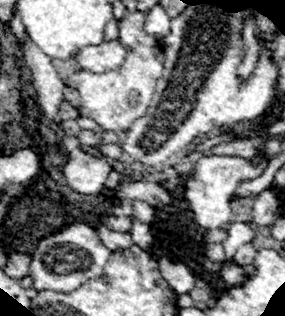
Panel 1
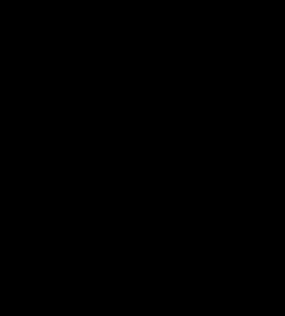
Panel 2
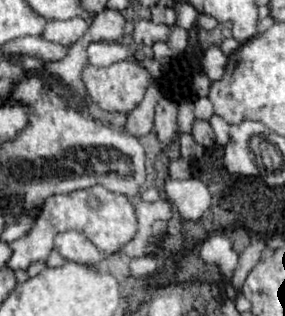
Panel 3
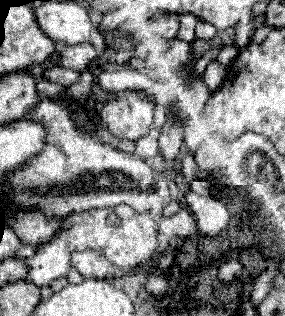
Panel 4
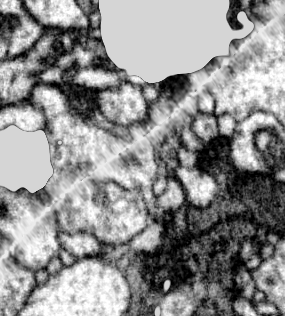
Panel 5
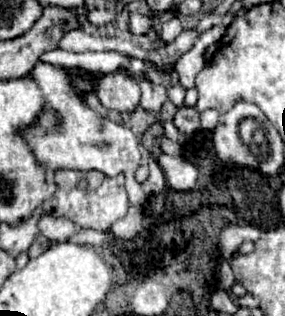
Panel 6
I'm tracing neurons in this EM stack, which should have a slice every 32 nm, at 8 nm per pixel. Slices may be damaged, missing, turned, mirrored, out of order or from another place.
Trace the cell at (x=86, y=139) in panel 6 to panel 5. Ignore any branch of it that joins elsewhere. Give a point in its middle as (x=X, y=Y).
(x=74, y=157)

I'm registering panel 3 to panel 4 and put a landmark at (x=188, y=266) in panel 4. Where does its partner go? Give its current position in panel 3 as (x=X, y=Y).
(x=171, y=246)

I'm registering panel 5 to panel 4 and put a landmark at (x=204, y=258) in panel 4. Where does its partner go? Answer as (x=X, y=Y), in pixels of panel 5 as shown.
(x=195, y=231)

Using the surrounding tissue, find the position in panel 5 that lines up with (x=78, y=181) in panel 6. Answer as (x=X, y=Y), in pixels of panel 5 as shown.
(x=95, y=194)

